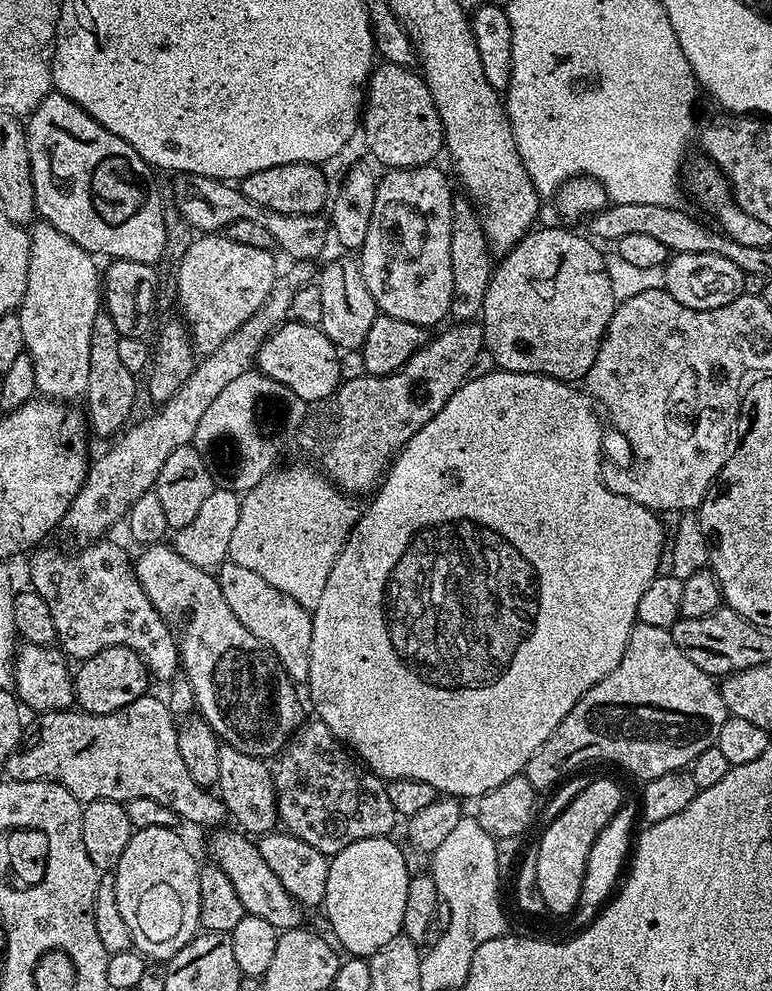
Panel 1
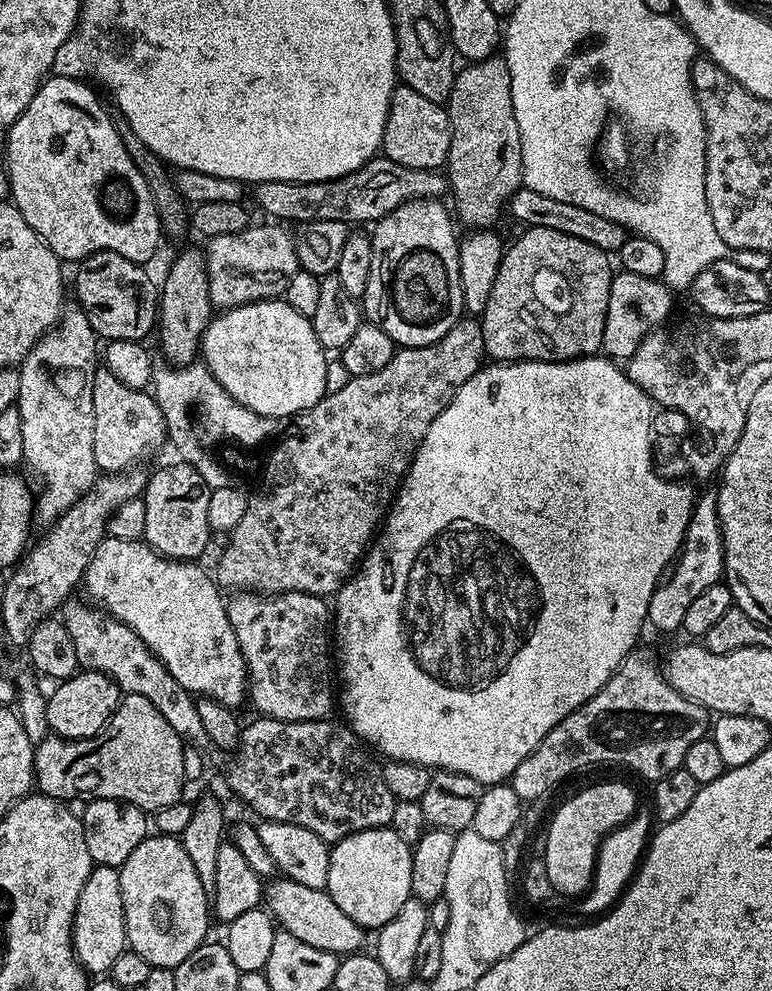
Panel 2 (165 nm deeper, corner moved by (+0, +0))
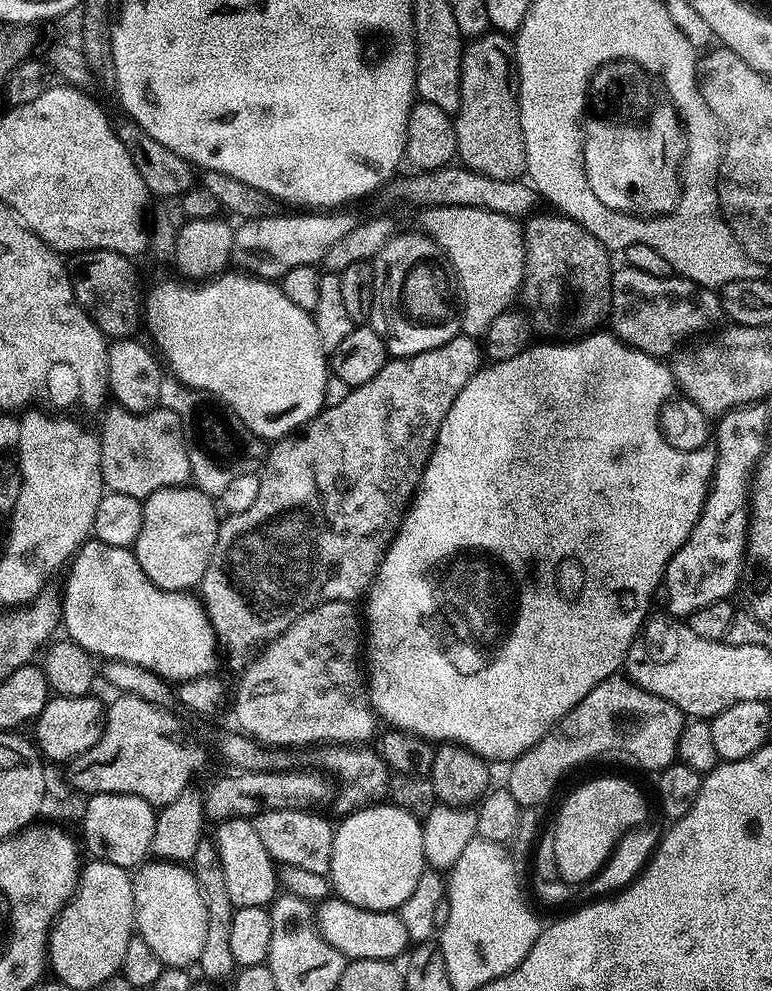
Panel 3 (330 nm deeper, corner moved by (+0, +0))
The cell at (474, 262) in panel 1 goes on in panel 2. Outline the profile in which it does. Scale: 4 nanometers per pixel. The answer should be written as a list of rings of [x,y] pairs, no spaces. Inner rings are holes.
[[[503,55],[473,60],[456,72],[456,81],[446,101],[450,118],[450,150],[446,179],[450,196],[456,199],[455,215],[472,230],[488,230],[524,183],[522,138],[514,122],[514,98],[510,70]]]

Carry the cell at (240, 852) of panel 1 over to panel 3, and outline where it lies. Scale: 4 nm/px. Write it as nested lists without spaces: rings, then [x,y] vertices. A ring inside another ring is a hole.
[[[329,898],[318,904],[320,932],[348,960],[378,958],[379,960],[399,961],[409,951],[410,941],[406,926],[402,926],[395,911],[379,912],[354,906],[339,898]]]

